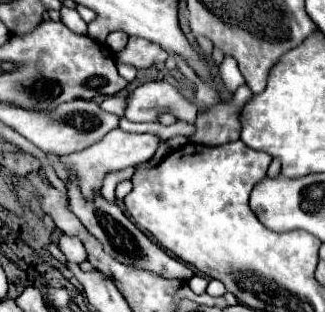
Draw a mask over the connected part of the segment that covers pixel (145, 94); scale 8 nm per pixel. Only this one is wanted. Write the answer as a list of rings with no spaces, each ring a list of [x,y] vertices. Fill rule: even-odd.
[[[149,81],[127,95],[125,119],[135,123],[157,121],[161,113],[175,113],[181,121],[195,121],[197,107],[189,103],[173,85],[165,81]]]

